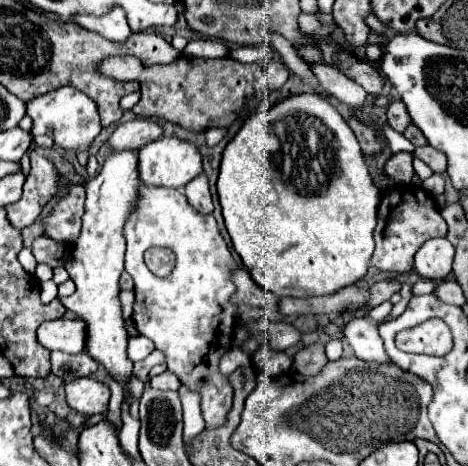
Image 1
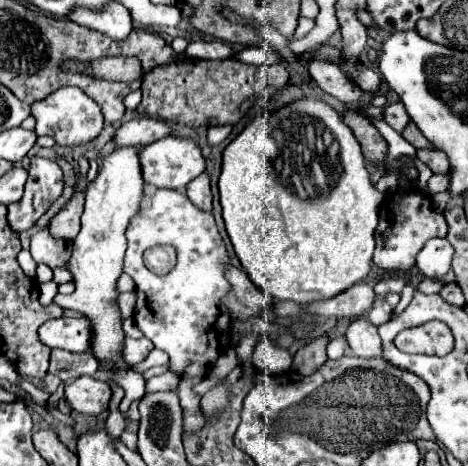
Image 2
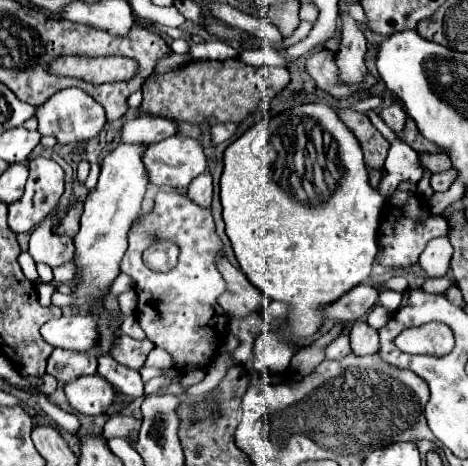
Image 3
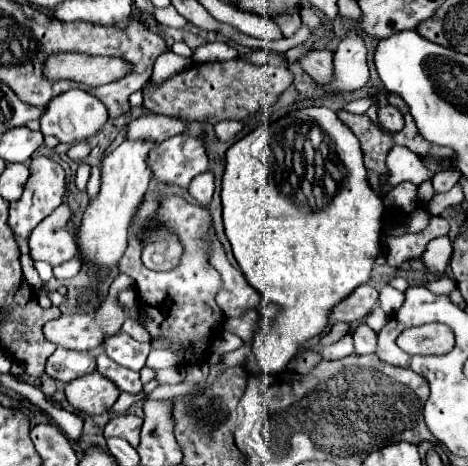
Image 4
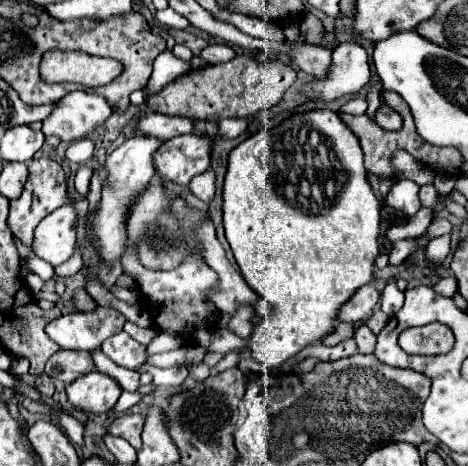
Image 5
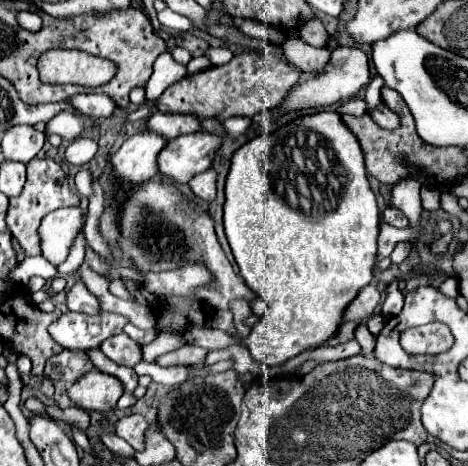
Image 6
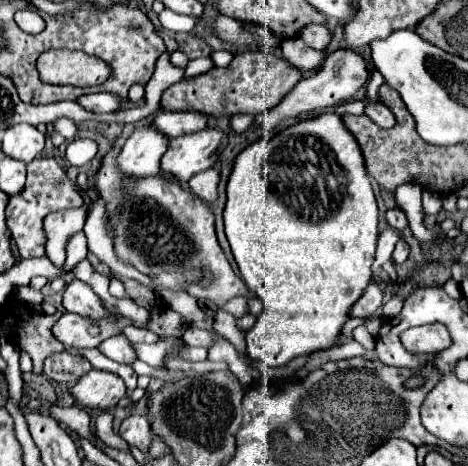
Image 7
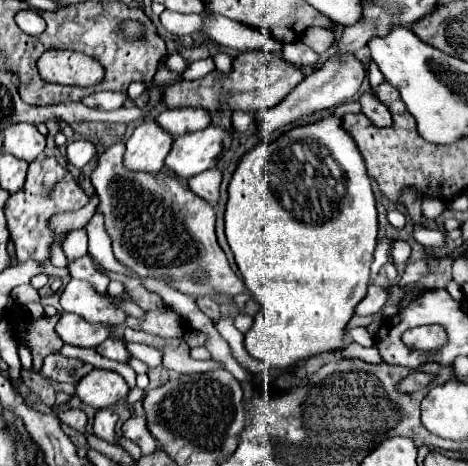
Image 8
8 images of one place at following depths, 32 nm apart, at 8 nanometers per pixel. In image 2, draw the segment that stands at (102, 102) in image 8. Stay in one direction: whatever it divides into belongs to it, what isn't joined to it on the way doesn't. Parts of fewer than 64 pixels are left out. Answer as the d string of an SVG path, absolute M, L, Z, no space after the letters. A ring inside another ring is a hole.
M72 86L58 88L56 92L48 94L44 100L38 100L30 108L32 108L32 116L36 120L34 132L38 136L42 136L42 134L52 136L56 140L56 144L60 144L60 146L72 146L72 148L84 146L84 144L92 142L104 126L100 106L90 96L86 96L80 88L72 88Z

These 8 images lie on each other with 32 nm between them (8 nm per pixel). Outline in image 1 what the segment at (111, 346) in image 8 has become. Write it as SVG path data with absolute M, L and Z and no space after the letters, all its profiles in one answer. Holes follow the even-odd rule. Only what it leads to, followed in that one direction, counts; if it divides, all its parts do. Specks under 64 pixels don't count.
M136 336L136 338L128 340L128 358L132 362L144 360L152 350L154 350L154 344L144 336Z

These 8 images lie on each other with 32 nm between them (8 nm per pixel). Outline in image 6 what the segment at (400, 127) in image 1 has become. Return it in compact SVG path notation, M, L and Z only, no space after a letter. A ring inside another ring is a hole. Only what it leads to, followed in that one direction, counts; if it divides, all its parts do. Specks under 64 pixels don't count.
M380 104L378 108L374 108L370 116L380 128L386 128L386 130L394 130L400 124L400 118L396 118L396 112L392 112L386 104Z

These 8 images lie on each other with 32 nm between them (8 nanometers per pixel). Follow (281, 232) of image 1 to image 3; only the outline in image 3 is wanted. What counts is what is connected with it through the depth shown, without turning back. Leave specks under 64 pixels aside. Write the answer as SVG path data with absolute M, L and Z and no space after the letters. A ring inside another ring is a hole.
M304 102L278 114L272 124L262 124L262 120L258 120L226 148L224 172L220 176L220 200L226 234L248 280L266 298L294 304L294 310L288 314L288 326L280 332L260 334L253 348L256 371L281 374L290 366L294 354L292 340L318 330L322 316L316 308L368 280L376 254L376 232L384 196L370 186L360 144L350 128L328 104Z

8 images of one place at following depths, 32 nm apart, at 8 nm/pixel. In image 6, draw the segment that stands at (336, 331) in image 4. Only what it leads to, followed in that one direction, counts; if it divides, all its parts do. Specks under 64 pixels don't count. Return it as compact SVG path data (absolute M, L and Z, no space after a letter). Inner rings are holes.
M358 321L342 322L340 328L338 328L338 334L336 334L332 340L328 340L327 345L336 346L340 343L346 342L346 340L353 339L354 331L359 324L360 322Z

